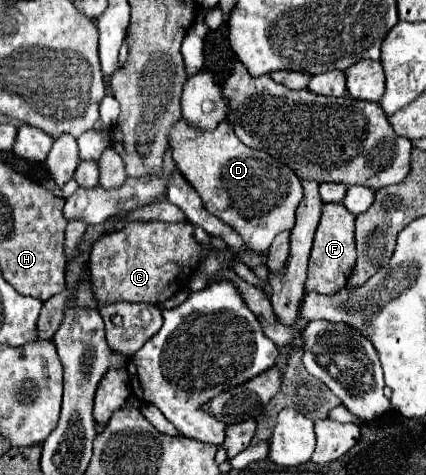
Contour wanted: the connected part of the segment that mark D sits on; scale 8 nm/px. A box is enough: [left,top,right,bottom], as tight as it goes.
[170,119,302,251]

